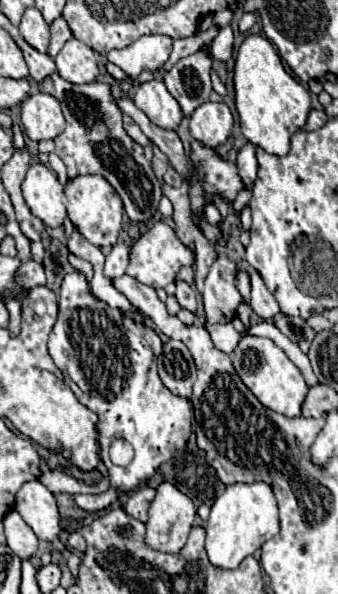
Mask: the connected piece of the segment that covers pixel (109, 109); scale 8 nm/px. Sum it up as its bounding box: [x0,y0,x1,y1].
[40,72,162,224]

